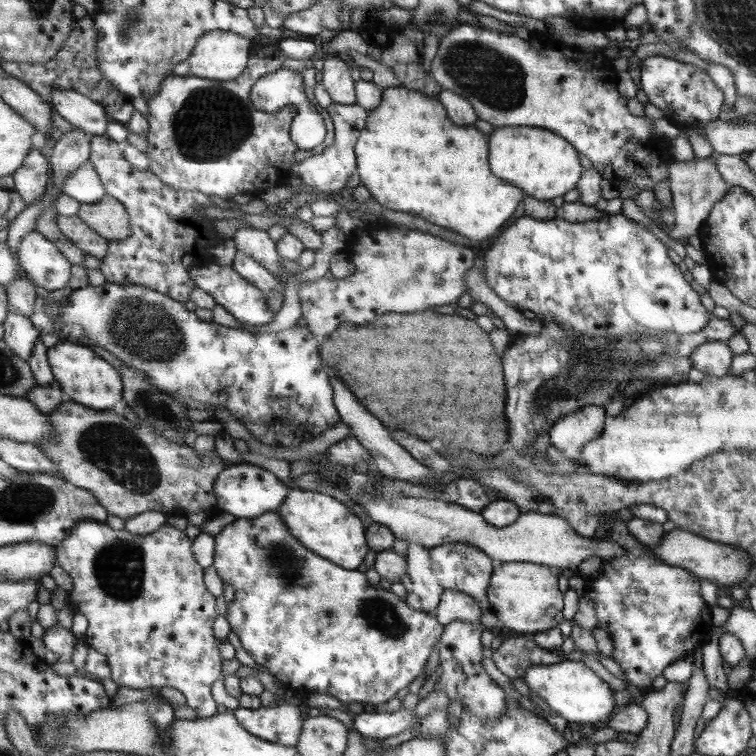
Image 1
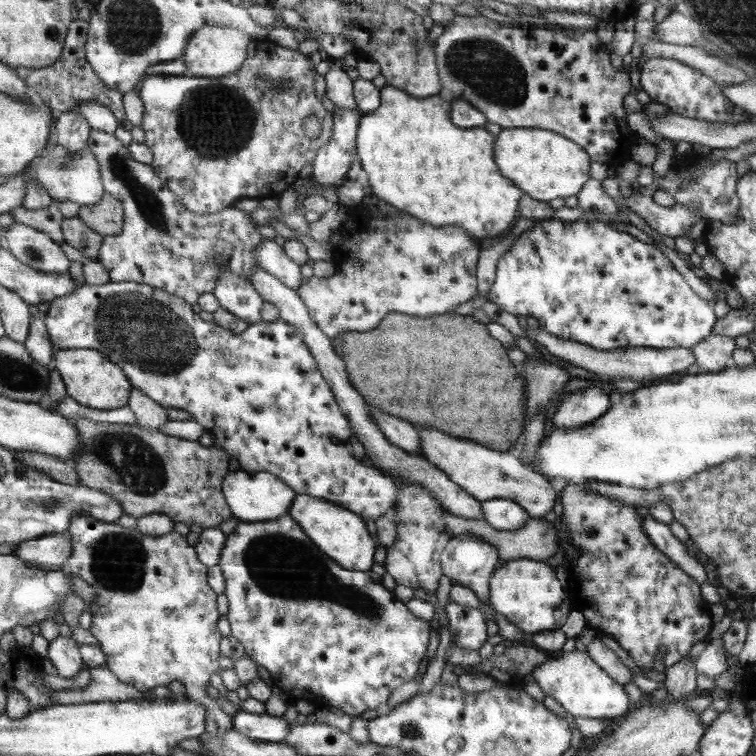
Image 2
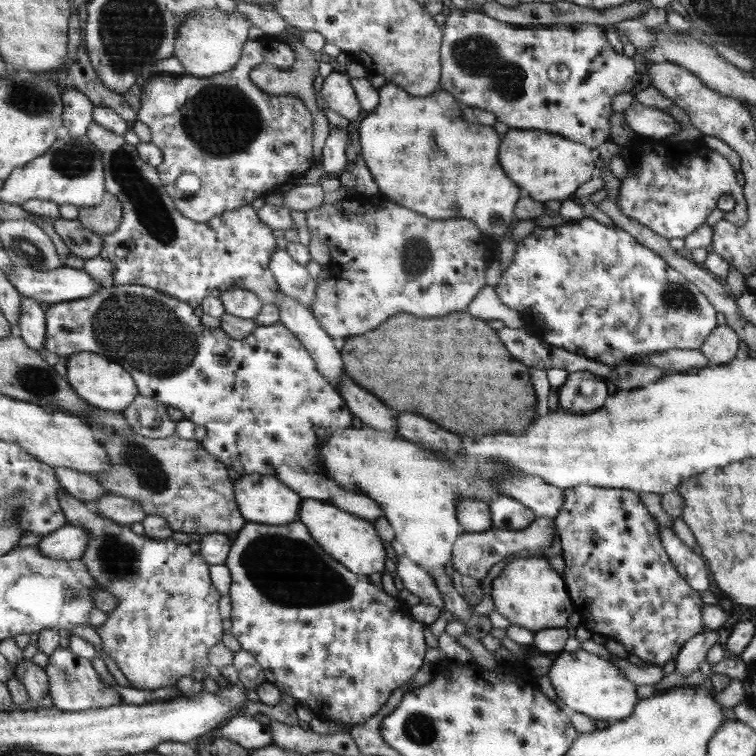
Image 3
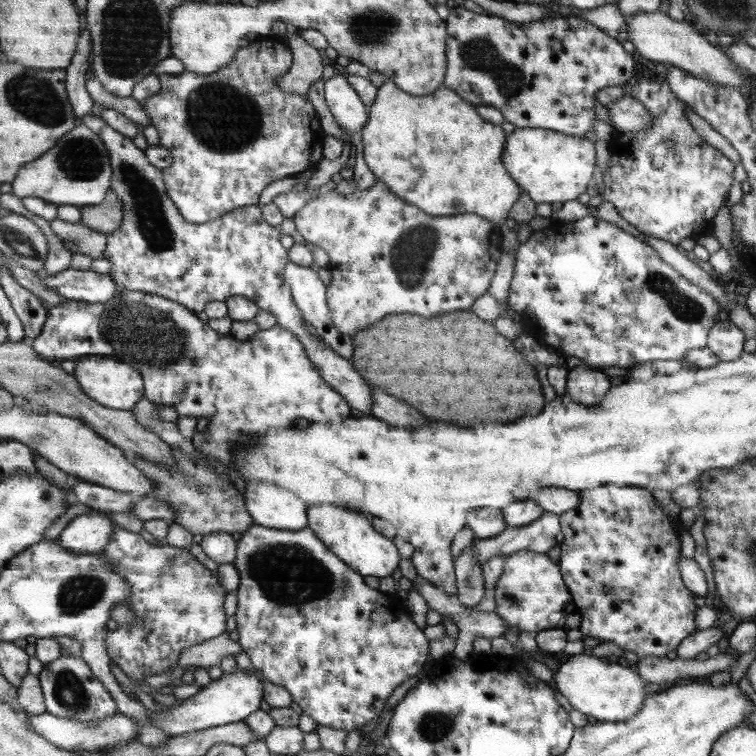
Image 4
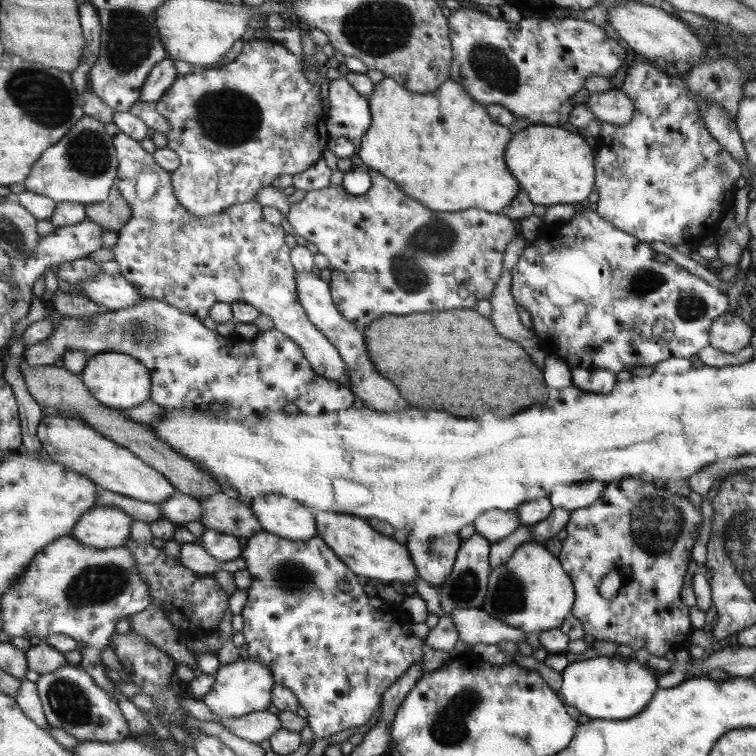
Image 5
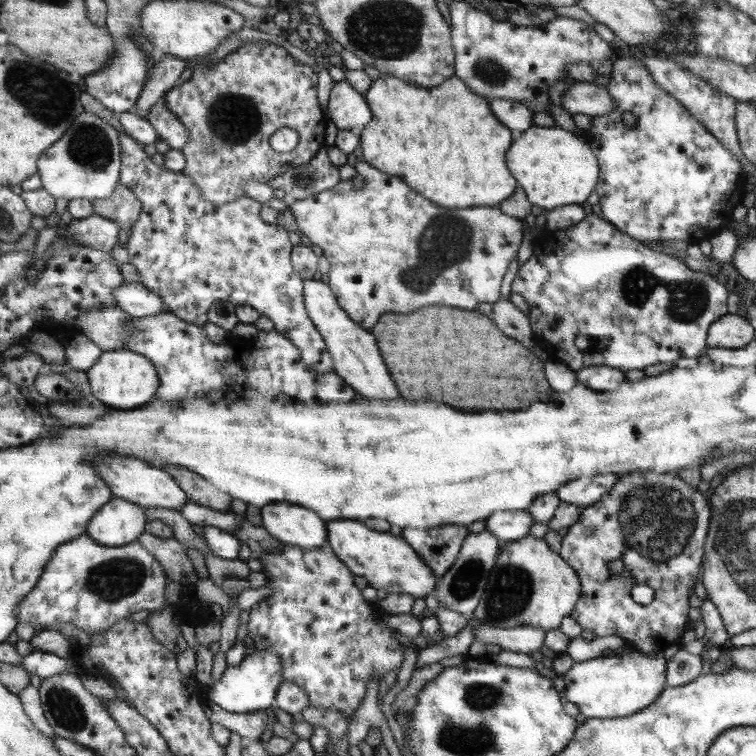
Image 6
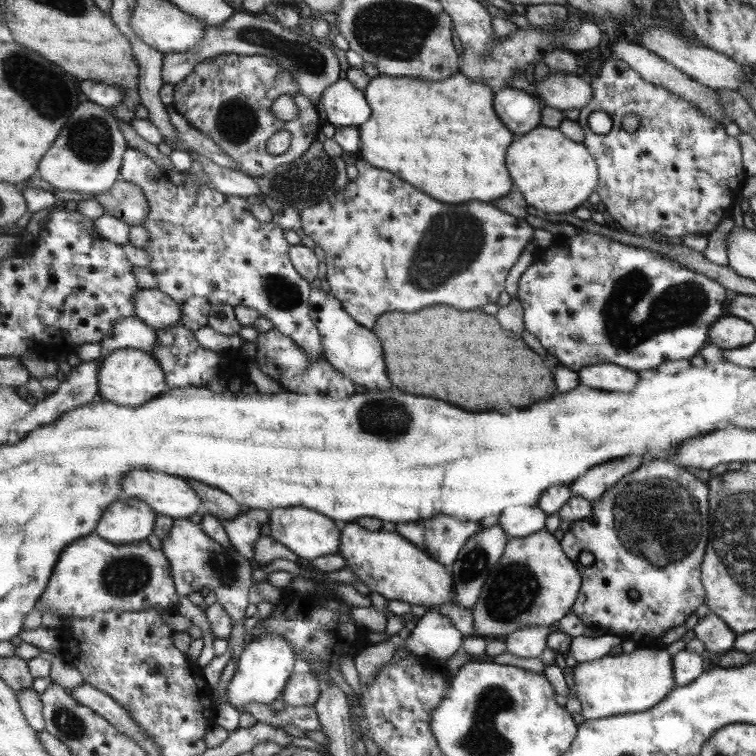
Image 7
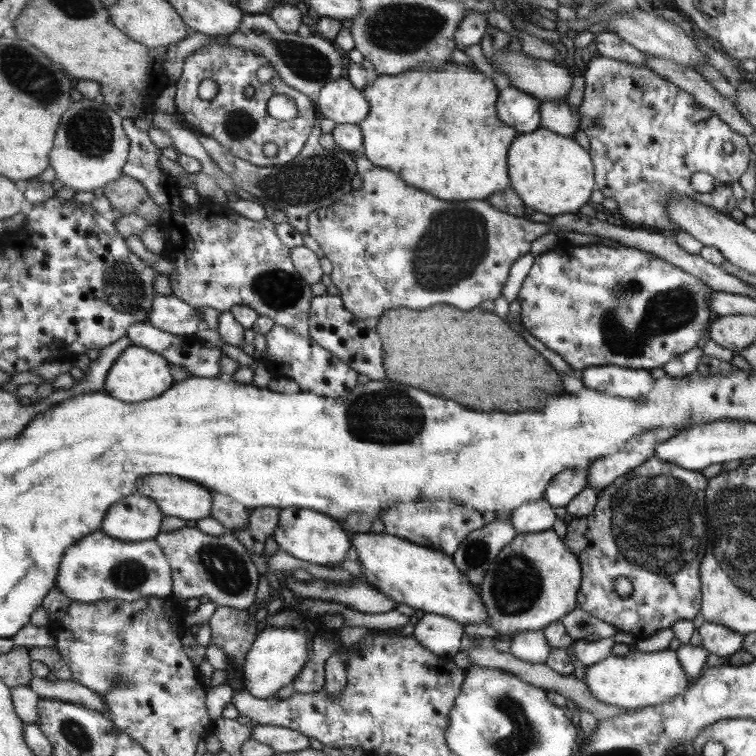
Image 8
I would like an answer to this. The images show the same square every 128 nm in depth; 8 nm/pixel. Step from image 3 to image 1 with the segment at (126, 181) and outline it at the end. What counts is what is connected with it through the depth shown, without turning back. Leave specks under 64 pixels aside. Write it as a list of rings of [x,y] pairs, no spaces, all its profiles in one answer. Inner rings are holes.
[[[93,136],[89,137],[89,140],[88,160],[97,171],[106,194],[118,199],[125,207],[131,226],[130,236],[121,240],[110,240],[109,252],[105,257],[100,258],[99,270],[104,276],[105,282],[144,286],[159,291],[159,294],[167,295],[177,302],[184,303],[189,298],[189,292],[195,288],[195,282],[191,281],[191,268],[213,263],[209,248],[213,248],[215,244],[219,244],[222,239],[225,239],[215,231],[213,219],[204,216],[202,211],[196,214],[196,209],[204,209],[209,204],[216,208],[215,204],[209,201],[207,195],[201,194],[199,191],[173,190],[167,186],[167,183],[163,183],[158,175],[154,175],[148,169],[144,171],[135,169],[122,154],[121,145],[112,142],[108,137]]]

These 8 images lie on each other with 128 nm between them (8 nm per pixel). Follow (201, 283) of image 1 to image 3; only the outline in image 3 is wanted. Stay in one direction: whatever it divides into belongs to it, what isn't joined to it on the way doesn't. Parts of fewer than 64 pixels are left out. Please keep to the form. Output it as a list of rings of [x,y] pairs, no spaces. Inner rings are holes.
[[[235,286],[233,289],[225,290],[218,296],[224,308],[225,314],[239,318],[253,320],[257,317],[264,305],[251,290],[243,290]]]

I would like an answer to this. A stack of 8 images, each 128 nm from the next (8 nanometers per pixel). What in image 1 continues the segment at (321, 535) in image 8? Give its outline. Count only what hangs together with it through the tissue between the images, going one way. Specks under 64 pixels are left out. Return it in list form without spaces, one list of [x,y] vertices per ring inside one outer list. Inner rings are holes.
[[[245,461],[227,464],[213,483],[218,499],[217,511],[232,514],[235,519],[255,518],[259,514],[277,510],[289,489],[271,472]]]

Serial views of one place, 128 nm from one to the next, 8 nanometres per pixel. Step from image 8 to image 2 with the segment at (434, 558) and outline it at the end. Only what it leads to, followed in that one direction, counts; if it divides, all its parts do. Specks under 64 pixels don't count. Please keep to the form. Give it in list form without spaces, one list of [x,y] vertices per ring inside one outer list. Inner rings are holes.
[[[296,494],[293,504],[287,510],[295,522],[302,527],[303,533],[311,539],[313,547],[317,548],[329,559],[334,559],[338,566],[351,571],[368,571],[373,566],[373,552],[375,552],[375,542],[371,540],[369,532],[365,530],[363,520],[353,511],[345,507],[335,506],[325,498],[315,498],[307,494]]]

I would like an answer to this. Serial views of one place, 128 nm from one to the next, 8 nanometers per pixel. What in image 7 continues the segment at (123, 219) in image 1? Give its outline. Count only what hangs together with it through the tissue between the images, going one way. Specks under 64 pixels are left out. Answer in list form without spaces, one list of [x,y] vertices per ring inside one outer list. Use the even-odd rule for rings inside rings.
[[[123,179],[114,182],[110,192],[96,194],[94,199],[102,206],[104,214],[125,222],[129,227],[143,223],[150,213],[150,205],[142,190]]]

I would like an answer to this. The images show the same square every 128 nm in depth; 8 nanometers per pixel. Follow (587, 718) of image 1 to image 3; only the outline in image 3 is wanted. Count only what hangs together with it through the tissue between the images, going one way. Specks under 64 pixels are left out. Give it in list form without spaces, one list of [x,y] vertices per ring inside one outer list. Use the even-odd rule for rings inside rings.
[[[583,649],[575,652],[561,651],[551,660],[546,674],[555,690],[557,698],[565,703],[565,708],[585,715],[592,720],[606,720],[610,723],[627,718],[638,705],[636,686],[627,680],[615,665]]]

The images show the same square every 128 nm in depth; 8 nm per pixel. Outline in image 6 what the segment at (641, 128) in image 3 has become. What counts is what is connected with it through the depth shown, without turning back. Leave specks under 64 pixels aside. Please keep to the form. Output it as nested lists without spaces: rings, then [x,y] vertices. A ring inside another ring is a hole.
[[[573,82],[561,94],[560,110],[570,116],[583,114],[589,117],[602,116],[614,110],[611,97],[603,87],[597,88],[593,83]]]

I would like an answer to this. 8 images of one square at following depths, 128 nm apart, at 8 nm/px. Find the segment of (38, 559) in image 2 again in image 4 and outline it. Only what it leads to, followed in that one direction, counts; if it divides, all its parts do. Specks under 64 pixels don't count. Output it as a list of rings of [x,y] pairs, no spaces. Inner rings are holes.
[[[92,510],[72,518],[56,539],[74,554],[96,554],[110,541],[114,526],[105,513]]]

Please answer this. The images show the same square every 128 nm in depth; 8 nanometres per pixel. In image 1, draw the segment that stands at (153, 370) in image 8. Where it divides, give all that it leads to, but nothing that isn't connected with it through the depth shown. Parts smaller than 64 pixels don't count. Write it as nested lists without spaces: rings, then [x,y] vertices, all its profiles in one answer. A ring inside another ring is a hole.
[[[65,341],[57,342],[54,346],[47,348],[46,358],[54,375],[54,381],[67,400],[93,410],[110,409],[117,400],[121,400],[121,374],[103,358],[96,356],[88,347]]]

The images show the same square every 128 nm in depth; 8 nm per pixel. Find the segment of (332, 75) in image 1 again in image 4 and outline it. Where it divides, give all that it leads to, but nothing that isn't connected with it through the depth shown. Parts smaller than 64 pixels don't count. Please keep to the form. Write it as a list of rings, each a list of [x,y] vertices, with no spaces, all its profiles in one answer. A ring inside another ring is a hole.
[[[334,75],[324,83],[324,97],[327,108],[335,123],[343,130],[343,154],[333,160],[323,159],[319,166],[315,168],[313,176],[304,184],[304,190],[317,190],[321,185],[330,180],[333,174],[337,174],[345,162],[348,160],[351,148],[350,136],[366,125],[369,117],[368,108],[362,103],[357,92],[345,82],[343,76]]]

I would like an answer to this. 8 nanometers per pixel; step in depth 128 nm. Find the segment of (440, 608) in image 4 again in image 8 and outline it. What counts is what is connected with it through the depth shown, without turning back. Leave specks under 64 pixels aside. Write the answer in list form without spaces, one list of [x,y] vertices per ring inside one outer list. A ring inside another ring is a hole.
[[[539,630],[523,631],[508,637],[509,652],[519,660],[533,664],[545,662],[550,646]]]

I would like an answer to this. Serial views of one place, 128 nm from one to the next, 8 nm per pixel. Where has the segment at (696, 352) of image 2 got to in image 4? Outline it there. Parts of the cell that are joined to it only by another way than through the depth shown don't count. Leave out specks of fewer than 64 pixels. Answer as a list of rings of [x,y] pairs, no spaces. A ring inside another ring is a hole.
[[[725,319],[716,322],[710,329],[706,347],[720,362],[730,362],[743,354],[745,338],[746,334],[738,326]]]

